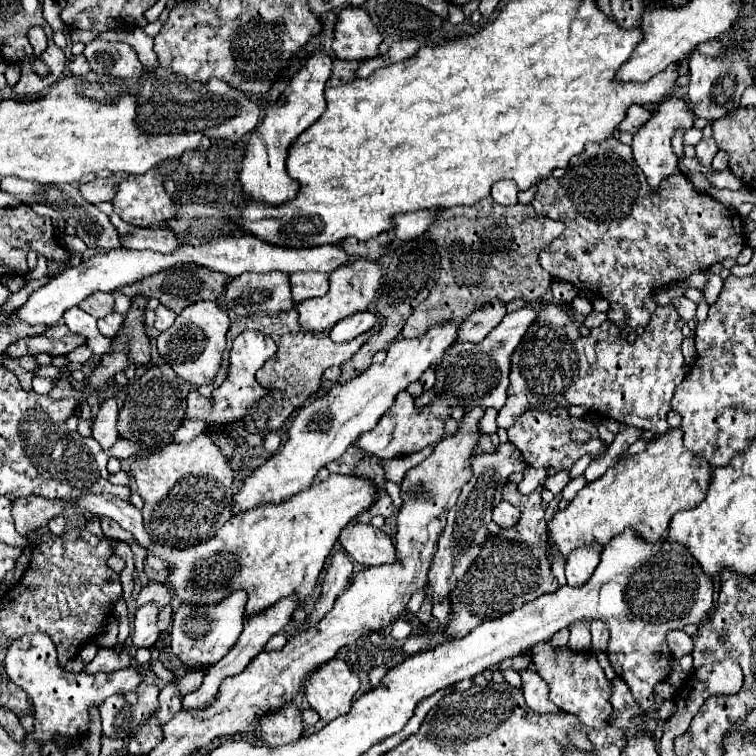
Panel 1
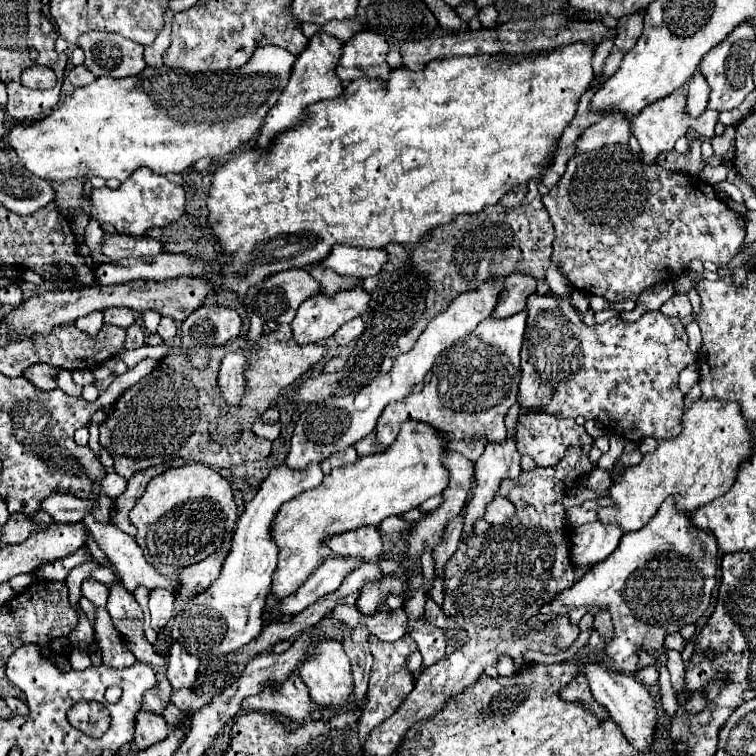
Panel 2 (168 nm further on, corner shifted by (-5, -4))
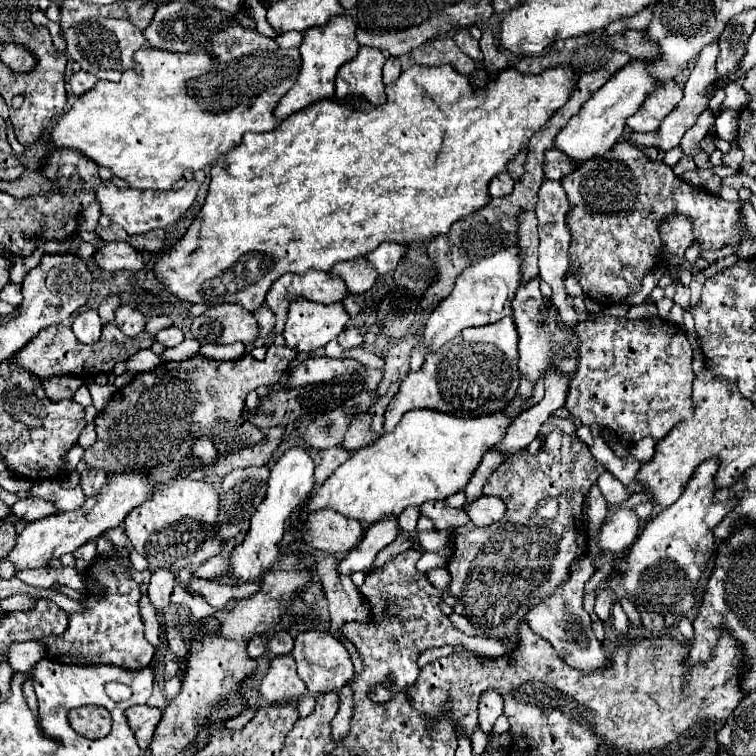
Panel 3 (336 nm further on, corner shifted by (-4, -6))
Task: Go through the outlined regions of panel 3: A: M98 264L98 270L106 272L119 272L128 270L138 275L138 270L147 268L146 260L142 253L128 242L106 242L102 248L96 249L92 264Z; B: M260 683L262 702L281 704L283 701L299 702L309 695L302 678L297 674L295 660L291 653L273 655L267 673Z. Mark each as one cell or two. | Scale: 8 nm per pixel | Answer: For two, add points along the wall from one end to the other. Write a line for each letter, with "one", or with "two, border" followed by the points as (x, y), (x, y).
A: one
B: one

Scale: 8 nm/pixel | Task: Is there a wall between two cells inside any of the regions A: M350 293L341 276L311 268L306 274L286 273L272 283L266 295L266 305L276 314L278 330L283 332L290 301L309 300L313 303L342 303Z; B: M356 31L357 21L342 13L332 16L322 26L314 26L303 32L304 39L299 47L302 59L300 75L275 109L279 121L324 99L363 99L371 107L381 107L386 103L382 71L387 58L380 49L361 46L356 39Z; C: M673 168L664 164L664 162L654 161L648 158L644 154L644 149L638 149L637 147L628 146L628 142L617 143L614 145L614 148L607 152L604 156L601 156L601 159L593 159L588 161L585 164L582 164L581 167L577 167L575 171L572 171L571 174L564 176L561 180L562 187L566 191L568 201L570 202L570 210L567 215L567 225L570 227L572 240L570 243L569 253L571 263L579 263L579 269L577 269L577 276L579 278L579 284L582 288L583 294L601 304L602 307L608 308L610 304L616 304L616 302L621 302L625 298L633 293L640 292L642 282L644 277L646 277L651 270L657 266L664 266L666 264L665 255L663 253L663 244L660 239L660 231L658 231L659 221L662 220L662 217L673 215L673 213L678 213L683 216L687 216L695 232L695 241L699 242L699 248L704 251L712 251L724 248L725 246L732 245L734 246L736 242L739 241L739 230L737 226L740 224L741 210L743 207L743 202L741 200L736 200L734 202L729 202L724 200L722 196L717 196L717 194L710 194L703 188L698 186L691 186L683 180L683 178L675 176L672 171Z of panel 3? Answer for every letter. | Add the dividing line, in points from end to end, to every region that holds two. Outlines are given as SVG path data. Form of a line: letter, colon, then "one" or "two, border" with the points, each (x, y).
A: one
B: two, border (360, 45), (357, 49), (357, 54), (344, 63), (335, 75), (333, 98)
C: one

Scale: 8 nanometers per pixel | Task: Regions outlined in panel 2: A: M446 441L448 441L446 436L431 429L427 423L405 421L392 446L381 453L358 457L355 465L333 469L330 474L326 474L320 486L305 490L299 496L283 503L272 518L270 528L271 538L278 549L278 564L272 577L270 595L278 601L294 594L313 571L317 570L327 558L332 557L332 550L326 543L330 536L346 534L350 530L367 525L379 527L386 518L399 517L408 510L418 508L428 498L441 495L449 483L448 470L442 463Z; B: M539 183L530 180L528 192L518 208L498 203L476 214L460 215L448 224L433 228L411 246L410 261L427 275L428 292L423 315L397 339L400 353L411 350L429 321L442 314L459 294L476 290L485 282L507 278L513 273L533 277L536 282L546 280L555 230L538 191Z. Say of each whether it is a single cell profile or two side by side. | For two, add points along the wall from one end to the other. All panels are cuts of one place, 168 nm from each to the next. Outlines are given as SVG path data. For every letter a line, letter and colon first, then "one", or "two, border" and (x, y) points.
A: one
B: one

